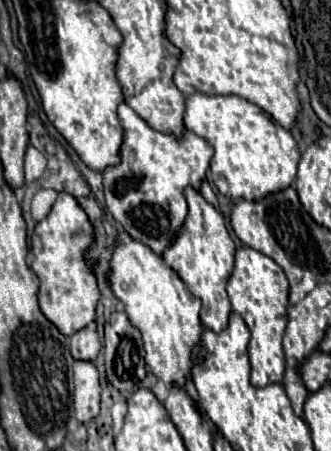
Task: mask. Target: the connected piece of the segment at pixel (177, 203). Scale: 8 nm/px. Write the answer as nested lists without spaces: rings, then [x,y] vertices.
[[[126,103],[118,105],[118,119],[124,129],[124,141],[120,147],[120,163],[102,171],[106,205],[130,237],[140,239],[144,245],[152,247],[152,251],[162,253],[166,243],[174,239],[174,231],[178,231],[182,219],[186,219],[188,205],[182,189],[186,185],[200,189],[214,149],[190,129],[184,129],[180,135],[152,129]]]

